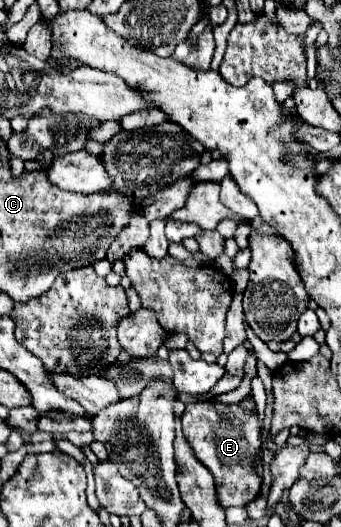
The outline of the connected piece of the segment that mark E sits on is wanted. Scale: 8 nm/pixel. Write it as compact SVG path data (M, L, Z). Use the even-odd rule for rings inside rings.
M216 397L186 405L182 431L200 463L208 467L216 481L216 499L226 509L230 505L248 505L260 493L262 477L256 471L260 451L258 409L244 409L242 403L222 403Z

